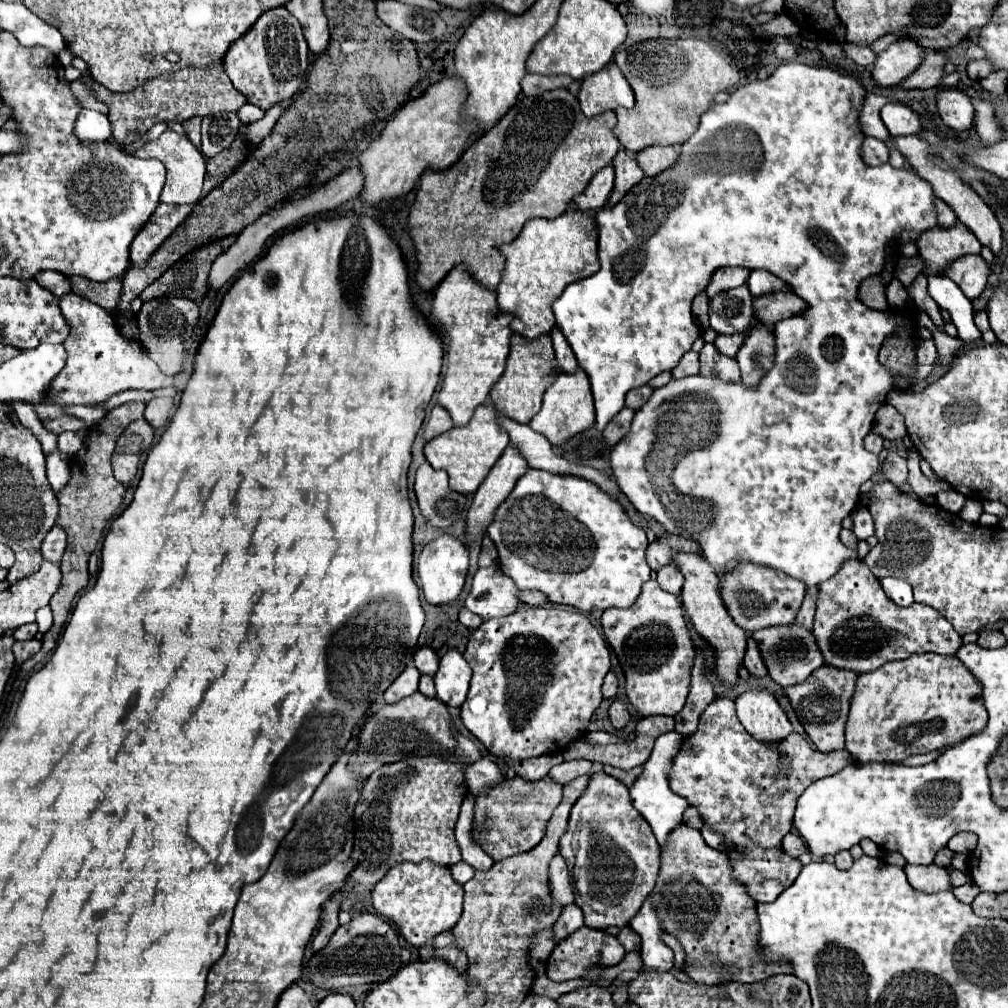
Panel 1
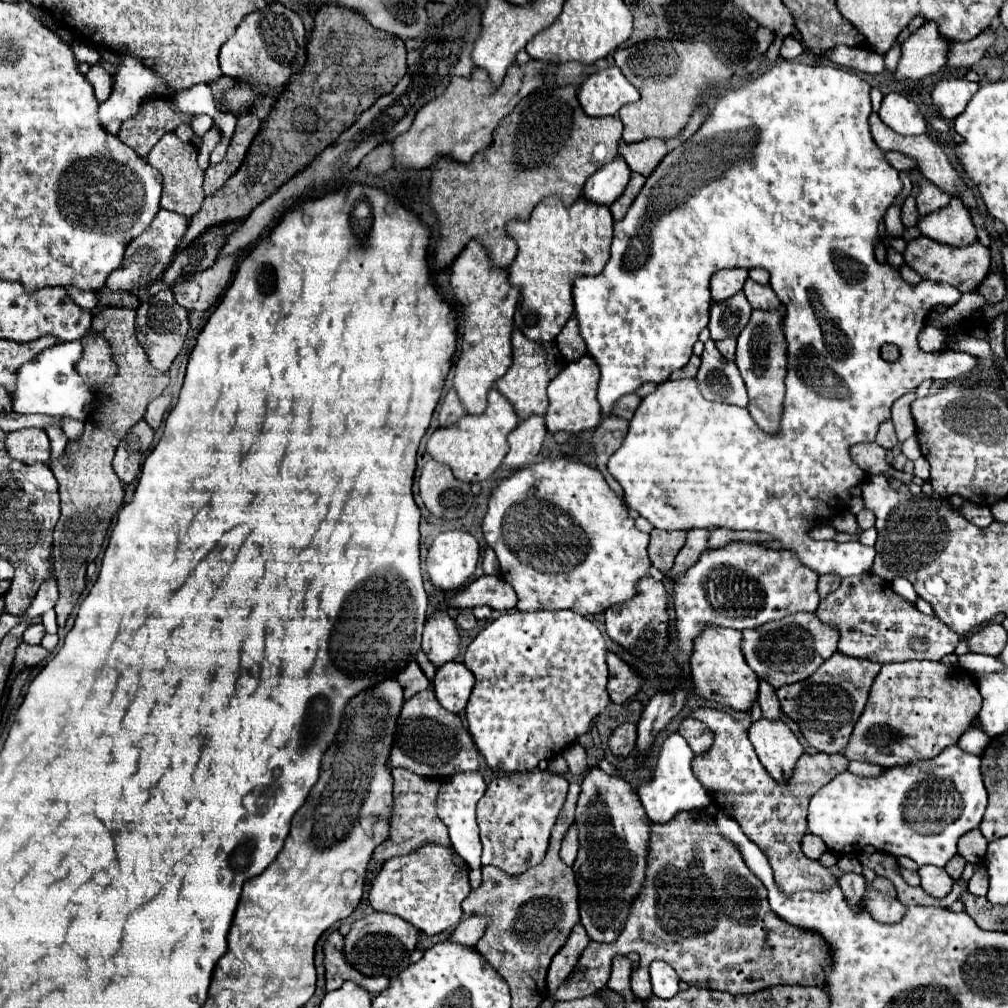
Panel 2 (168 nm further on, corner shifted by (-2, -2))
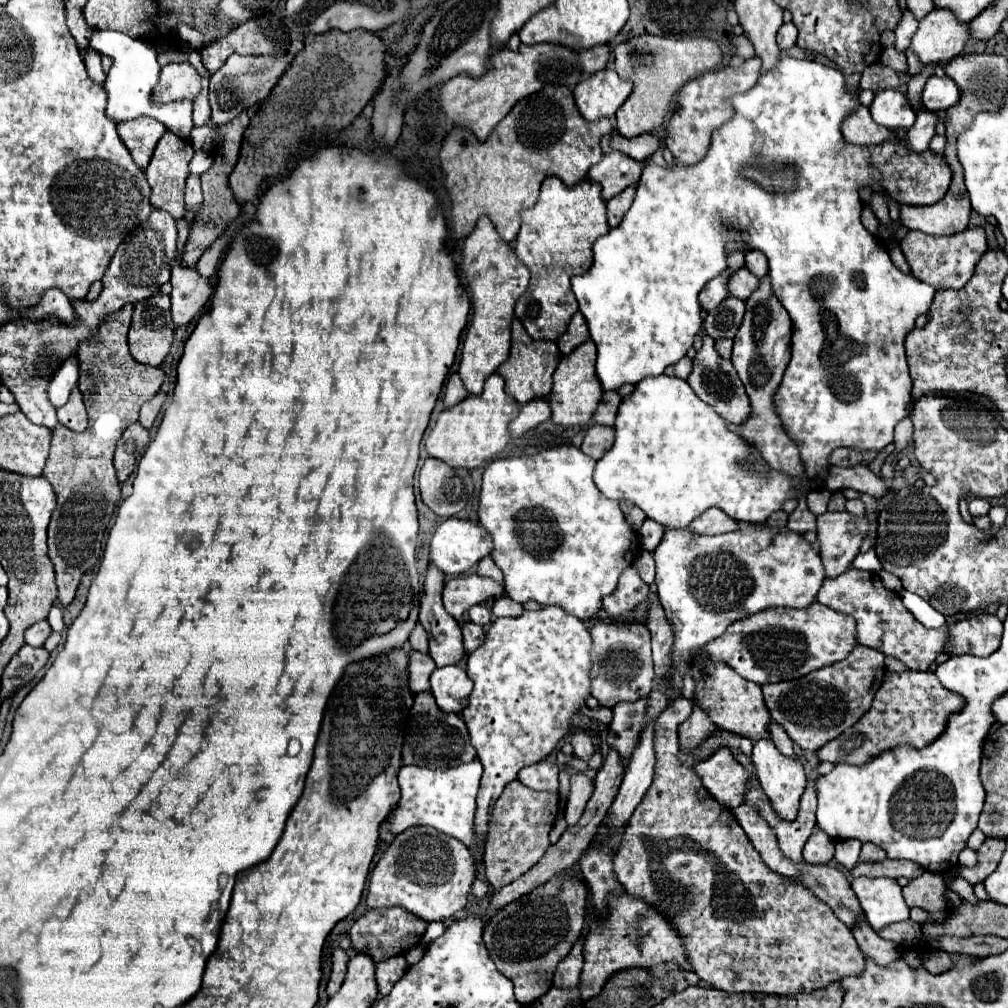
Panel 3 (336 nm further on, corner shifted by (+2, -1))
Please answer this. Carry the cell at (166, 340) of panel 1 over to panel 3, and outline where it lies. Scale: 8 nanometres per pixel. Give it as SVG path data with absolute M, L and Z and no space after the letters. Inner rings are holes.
M156 294L134 306L134 318L128 334L130 354L136 362L160 366L174 338L170 316L170 296Z

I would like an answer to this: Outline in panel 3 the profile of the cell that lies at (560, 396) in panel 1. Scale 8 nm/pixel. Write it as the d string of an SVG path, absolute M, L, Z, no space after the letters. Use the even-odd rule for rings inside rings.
M586 340L580 348L574 348L568 356L564 356L554 372L554 386L548 396L552 420L562 426L588 426L602 394L604 390L600 388L600 380L596 376L596 346L592 340Z

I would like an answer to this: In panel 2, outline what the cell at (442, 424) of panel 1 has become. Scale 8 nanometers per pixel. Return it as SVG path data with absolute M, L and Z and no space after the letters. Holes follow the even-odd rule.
M450 389L448 395L444 397L444 403L442 403L442 409L440 409L440 417L438 417L440 427L454 425L456 421L462 419L462 415L464 415L464 409L462 409L458 397L456 397L456 391Z

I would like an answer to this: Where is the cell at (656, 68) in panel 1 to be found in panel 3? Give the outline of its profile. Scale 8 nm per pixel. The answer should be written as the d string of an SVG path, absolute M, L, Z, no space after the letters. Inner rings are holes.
M642 34L630 38L614 48L614 66L622 80L630 80L634 84L632 96L618 108L618 132L626 138L634 138L646 132L656 130L670 116L670 108L674 108L674 98L678 90L692 78L706 72L716 70L720 66L722 52L718 44L710 38L668 38L668 36L652 36Z

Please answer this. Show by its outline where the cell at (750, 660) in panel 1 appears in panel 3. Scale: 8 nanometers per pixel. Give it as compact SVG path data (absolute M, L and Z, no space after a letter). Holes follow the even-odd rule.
M772 722L768 730L770 730L770 736L772 736L772 742L776 744L776 748L780 748L780 752L784 752L784 756L796 756L792 740L788 738L788 734L776 722Z

